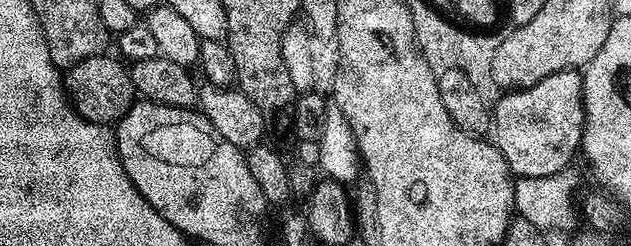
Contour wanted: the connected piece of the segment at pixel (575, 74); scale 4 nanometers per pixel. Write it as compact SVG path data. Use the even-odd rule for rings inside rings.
M577 69L556 71L552 75L548 75L548 79L540 79L540 83L536 83L532 87L506 91L501 96L502 98L498 102L495 100L492 105L492 141L504 155L511 174L518 179L521 177L556 176L561 174L571 164L572 161L570 160L573 159L574 152L576 154L579 152L582 143L582 132L586 130L586 104L583 101L583 74Z

